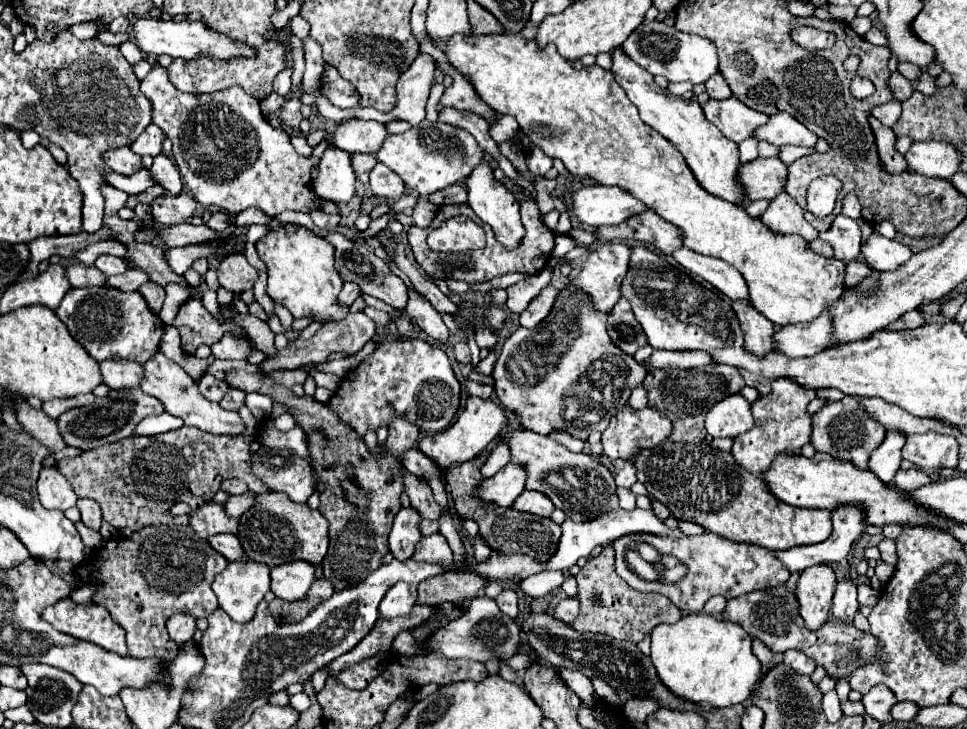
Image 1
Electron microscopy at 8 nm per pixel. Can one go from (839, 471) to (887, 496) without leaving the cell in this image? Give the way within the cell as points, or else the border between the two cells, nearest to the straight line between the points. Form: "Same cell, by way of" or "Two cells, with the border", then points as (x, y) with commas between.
Same cell, by way of (871, 495)

